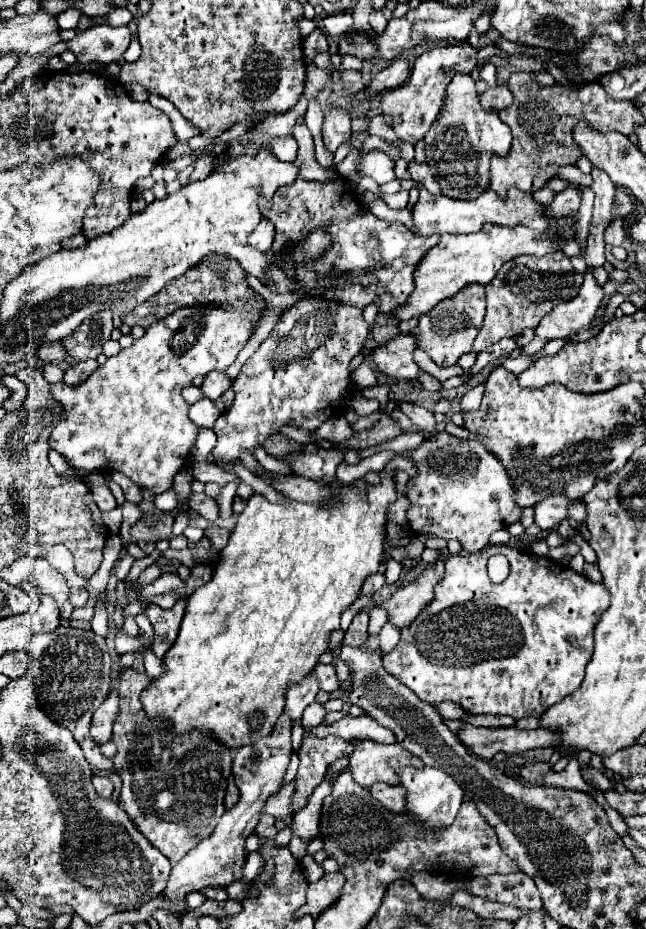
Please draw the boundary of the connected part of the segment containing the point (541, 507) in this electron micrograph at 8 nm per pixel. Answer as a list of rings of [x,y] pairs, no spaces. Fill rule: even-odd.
[[[562,494],[544,498],[542,502],[538,502],[534,506],[534,524],[540,530],[552,530],[552,528],[556,528],[562,520],[568,518],[568,506],[570,504],[572,504],[572,500],[568,500]]]

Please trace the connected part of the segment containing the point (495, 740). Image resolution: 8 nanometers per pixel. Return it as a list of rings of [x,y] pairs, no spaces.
[[[462,724],[456,732],[460,742],[472,750],[478,758],[490,760],[496,752],[504,754],[520,754],[534,748],[554,746],[558,734],[550,730],[518,730],[518,728],[474,728],[470,724]]]

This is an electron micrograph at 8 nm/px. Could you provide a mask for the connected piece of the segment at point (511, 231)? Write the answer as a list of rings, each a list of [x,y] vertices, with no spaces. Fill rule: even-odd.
[[[486,224],[482,230],[464,234],[464,236],[462,234],[444,234],[444,238],[440,238],[438,246],[428,250],[428,254],[424,256],[424,262],[420,262],[420,266],[416,268],[416,290],[412,292],[412,298],[408,298],[408,302],[404,302],[404,306],[400,306],[400,310],[392,310],[392,314],[388,314],[388,316],[396,318],[398,322],[418,318],[420,314],[432,310],[440,300],[450,298],[464,286],[490,282],[496,276],[496,272],[500,270],[500,266],[516,256],[522,256],[522,254],[544,256],[548,252],[558,252],[558,244],[550,240],[554,234],[560,234],[566,240],[572,240],[576,234],[576,226],[564,228],[560,232],[548,230],[548,232],[540,234],[538,230],[530,230],[528,226],[510,228],[510,226]]]

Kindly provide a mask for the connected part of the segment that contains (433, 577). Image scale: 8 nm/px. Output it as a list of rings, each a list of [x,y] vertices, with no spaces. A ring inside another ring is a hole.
[[[438,558],[434,564],[430,564],[424,574],[420,574],[416,580],[408,582],[406,586],[400,586],[386,602],[388,618],[402,630],[410,626],[410,622],[420,614],[420,610],[432,602],[432,594],[436,588],[436,582],[444,578],[444,558]]]

